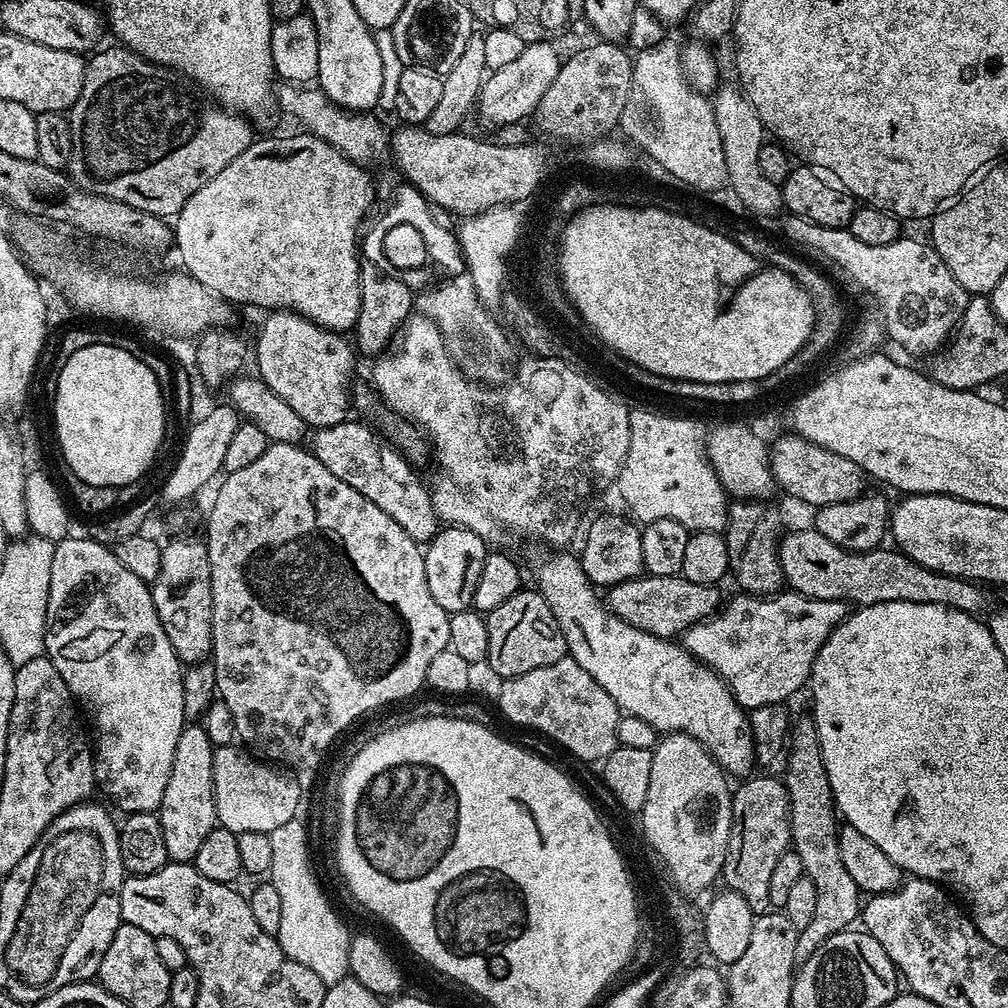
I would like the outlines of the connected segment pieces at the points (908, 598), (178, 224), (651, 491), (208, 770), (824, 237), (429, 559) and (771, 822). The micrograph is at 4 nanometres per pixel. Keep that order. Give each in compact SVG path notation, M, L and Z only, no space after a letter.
M812 526L783 533L780 561L785 585L791 591L810 598L847 600L852 606L882 602L941 604L974 617L989 611L989 589L979 583L930 570L892 546L881 546L873 552L851 552L842 546L834 546L830 538Z
M299 134L300 136L272 136L269 140L253 139L250 147L242 150L226 170L214 174L202 190L190 194L186 206L174 217L174 248L180 251L180 260L183 271L187 272L202 286L206 286L214 294L231 302L233 305L253 304L263 310L287 310L305 316L310 322L318 326L328 328L331 332L347 333L355 329L358 322L358 310L362 306L360 297L360 262L358 255L358 234L360 219L368 212L372 204L372 176L367 172L363 163L357 162L351 156L345 156L334 146L330 146L324 140L311 134Z
M633 407L630 418L630 450L620 468L618 489L637 521L649 519L648 496L660 496L659 515L682 522L689 533L723 533L728 526L730 497L712 468L706 451L706 428L684 416L667 416L648 408Z
M199 723L185 726L178 746L174 746L174 766L170 766L170 782L166 782L166 794L162 794L158 815L166 854L172 862L195 861L206 834L218 827L214 802L214 746Z
M791 214L785 215L781 222L782 230L790 241L798 243L797 245L802 248L806 246L819 248L819 251L825 253L828 258L846 270L849 279L866 290L870 298L880 299L887 319L888 338L892 342L894 340L906 351L912 354L931 355L943 347L952 332L955 331L955 327L959 324L961 315L968 305L970 294L947 269L946 262L943 262L941 255L931 243L901 236L889 245L869 246L866 242L854 238L847 228L826 227Z
M455 526L441 527L433 540L423 549L426 566L426 586L430 586L430 595L434 602L450 614L472 608L474 589L478 586L478 577L482 574L482 562L486 562L489 545L474 530Z
M772 774L753 775L732 793L732 825L730 842L726 846L722 880L731 891L742 894L754 914L769 911L770 873L782 854L790 851L792 831L790 830L790 806L788 791L783 779L776 780Z

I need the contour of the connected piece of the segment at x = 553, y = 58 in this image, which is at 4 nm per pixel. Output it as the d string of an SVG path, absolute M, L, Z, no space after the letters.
M552 42L544 43L548 44L525 43L516 61L488 73L478 101L478 114L480 110L482 119L499 126L519 125L520 120L527 116L529 119L535 113L538 102L542 102L542 94L550 90L550 82L554 82L562 63L562 56L556 53Z

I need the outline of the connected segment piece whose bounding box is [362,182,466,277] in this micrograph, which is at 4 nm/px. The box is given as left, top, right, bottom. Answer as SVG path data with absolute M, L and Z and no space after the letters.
M404 182L402 186L398 187L390 196L388 202L384 206L384 210L375 218L372 226L369 228L365 238L362 238L362 254L363 257L374 262L380 269L386 270L390 264L384 262L384 256L382 256L382 232L390 226L394 226L396 222L414 222L414 227L418 229L422 236L425 238L429 261L432 264L436 264L440 269L446 271L449 277L458 275L466 270L464 263L464 253L461 250L459 237L457 233L452 229L448 230L442 226L434 216L435 211L433 207L428 203L420 189L412 186L411 184Z

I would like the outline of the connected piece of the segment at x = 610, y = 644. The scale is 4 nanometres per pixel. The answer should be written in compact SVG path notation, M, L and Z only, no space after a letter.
M568 550L553 552L556 553L546 557L537 566L535 587L542 594L542 598L546 598L546 606L550 606L554 618L558 618L558 626L566 638L567 655L602 686L606 694L619 706L621 713L650 722L650 726L654 726L660 734L684 732L687 736L693 736L698 742L702 742L704 749L719 762L729 777L747 777L756 764L748 712L740 707L740 703L732 696L732 691L725 686L724 679L694 659L683 645L622 622L622 618L615 616L601 603L601 593L600 596L596 593L599 591L582 570L579 559L573 553L571 556Z

